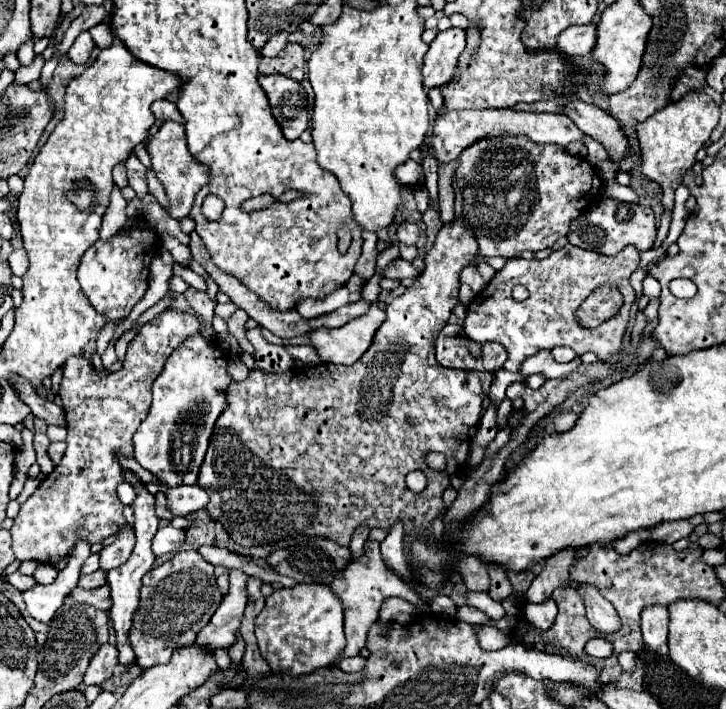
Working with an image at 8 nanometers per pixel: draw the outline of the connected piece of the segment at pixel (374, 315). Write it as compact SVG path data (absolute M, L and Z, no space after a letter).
M379 302L371 304L369 308L371 312L367 312L365 316L359 316L357 320L351 320L349 324L341 326L341 328L319 328L311 332L311 344L317 348L319 356L323 362L331 362L331 364L355 364L373 344L373 336L379 330L379 326L385 322L385 312L379 308Z

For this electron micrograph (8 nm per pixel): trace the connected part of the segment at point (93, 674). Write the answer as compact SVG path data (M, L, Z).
M103 644L101 650L93 656L83 682L85 684L103 684L107 678L111 678L115 666L117 666L117 648L111 644Z

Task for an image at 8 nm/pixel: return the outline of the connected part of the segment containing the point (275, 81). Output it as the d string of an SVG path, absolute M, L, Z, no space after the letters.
M259 74L259 84L265 90L273 116L281 124L287 140L299 138L309 126L305 88L297 80L281 74Z

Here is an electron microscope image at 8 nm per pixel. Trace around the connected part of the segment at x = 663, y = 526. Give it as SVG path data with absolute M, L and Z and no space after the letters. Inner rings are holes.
M677 520L677 522L661 522L657 526L649 528L651 540L663 542L663 544L673 544L679 538L687 538L693 532L693 524L687 520Z

